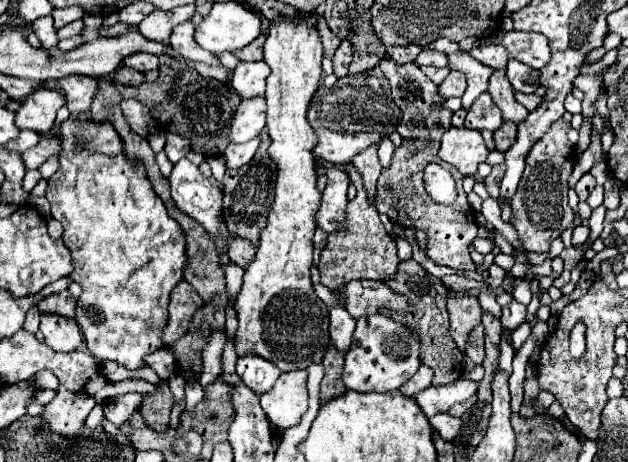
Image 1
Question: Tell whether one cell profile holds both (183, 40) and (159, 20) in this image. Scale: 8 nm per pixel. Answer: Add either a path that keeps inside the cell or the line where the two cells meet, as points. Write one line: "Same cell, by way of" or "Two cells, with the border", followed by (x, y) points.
Two cells, with the border (169, 46), (171, 32), (174, 30), (174, 27), (176, 27), (176, 25), (179, 25), (180, 23), (185, 23), (186, 21), (192, 20)

